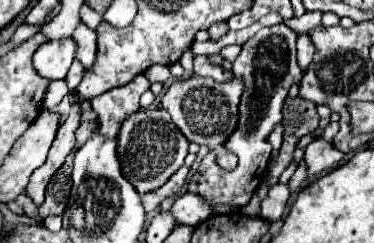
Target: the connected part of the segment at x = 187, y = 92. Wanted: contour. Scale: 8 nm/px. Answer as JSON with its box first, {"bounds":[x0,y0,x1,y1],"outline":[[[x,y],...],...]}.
{"bounds":[161,75,243,169],"outline":[[[191,75],[189,79],[179,79],[171,83],[161,99],[161,105],[171,113],[173,123],[189,141],[197,145],[207,145],[211,151],[219,151],[219,165],[231,169],[235,167],[235,155],[223,151],[223,139],[227,139],[227,135],[231,135],[231,131],[235,129],[241,91],[243,83],[239,83],[239,79],[215,83],[211,77]]]}

